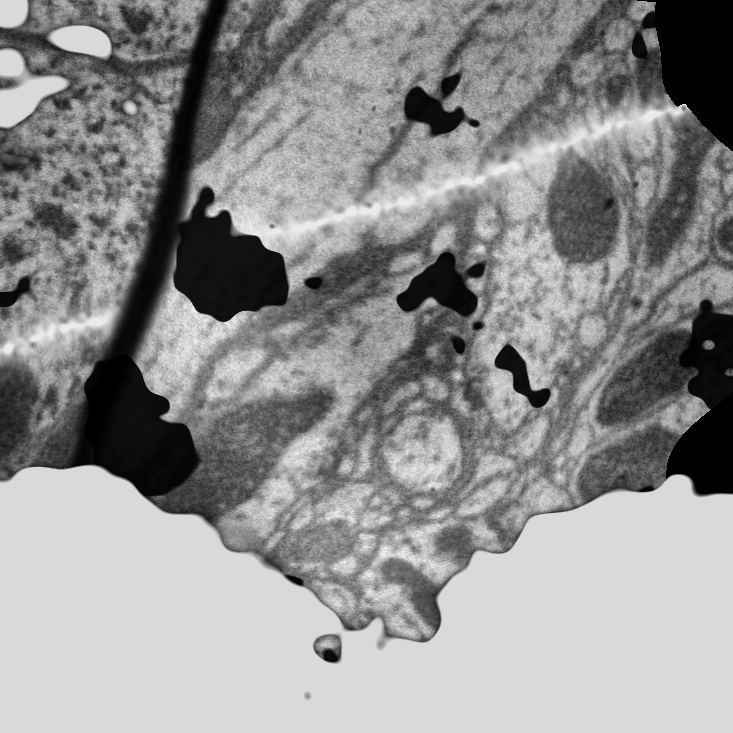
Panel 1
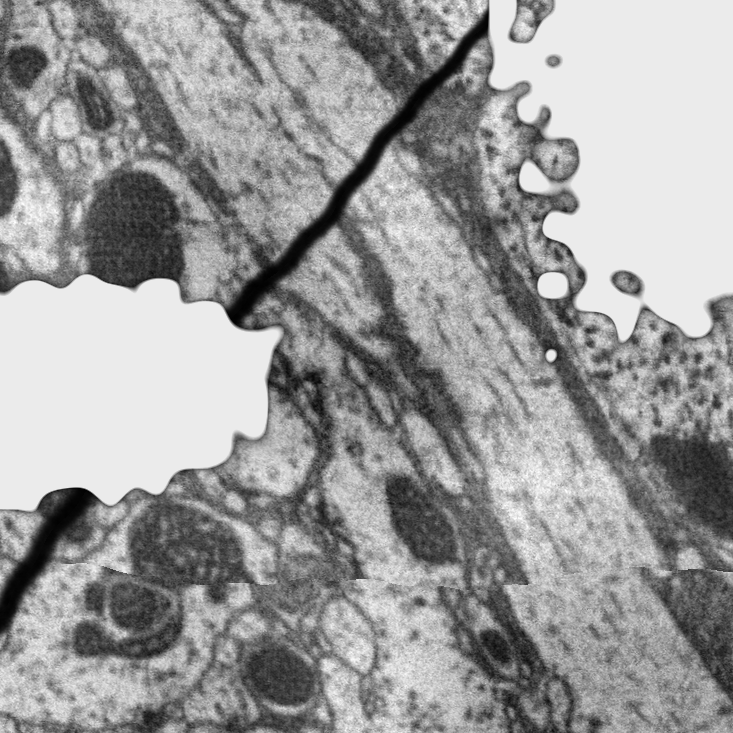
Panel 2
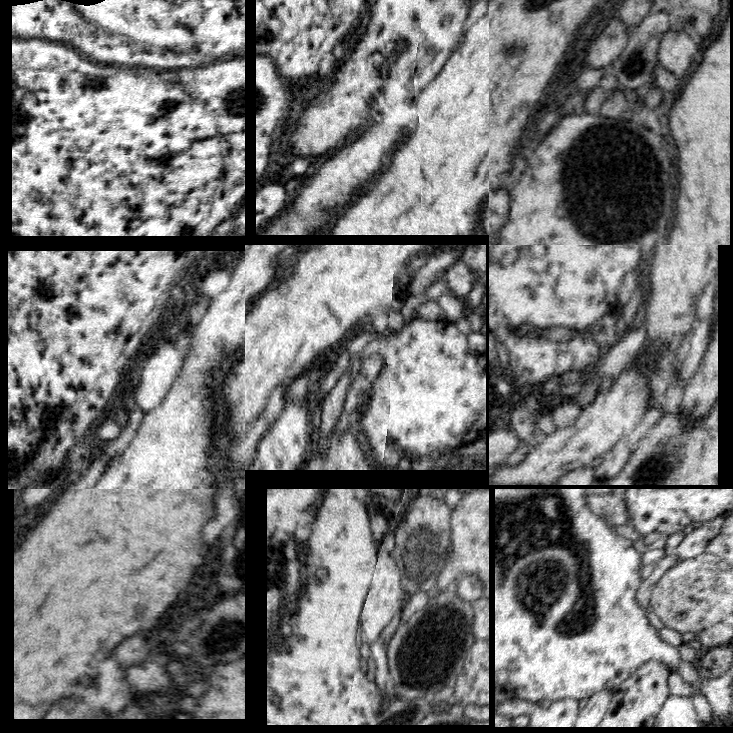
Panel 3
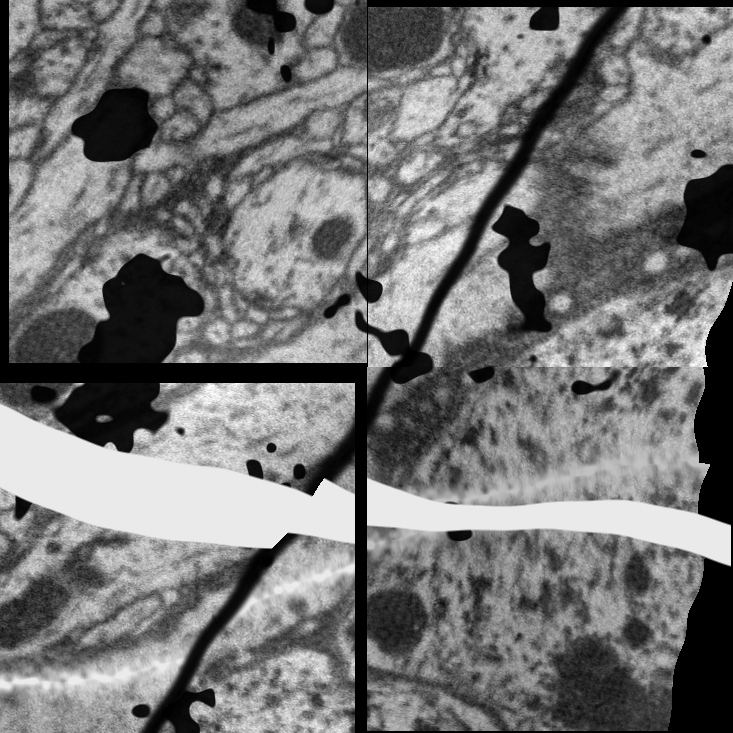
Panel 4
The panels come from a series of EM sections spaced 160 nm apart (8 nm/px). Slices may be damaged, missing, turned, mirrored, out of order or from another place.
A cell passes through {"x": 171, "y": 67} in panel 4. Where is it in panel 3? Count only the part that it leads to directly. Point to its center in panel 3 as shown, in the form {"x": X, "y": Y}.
{"x": 676, "y": 479}

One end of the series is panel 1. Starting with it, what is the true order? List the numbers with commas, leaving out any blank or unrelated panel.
1, 2, 3, 4

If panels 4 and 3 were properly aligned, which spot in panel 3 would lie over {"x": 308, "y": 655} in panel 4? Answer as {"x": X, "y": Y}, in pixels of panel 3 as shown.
{"x": 291, "y": 70}

